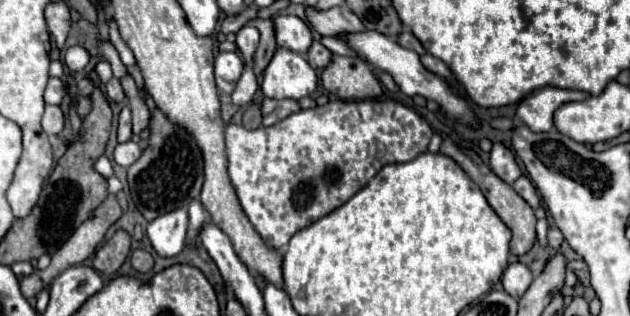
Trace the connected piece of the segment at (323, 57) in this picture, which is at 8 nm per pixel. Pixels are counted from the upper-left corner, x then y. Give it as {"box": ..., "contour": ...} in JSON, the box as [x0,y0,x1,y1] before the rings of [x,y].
{"box":[307,39,331,69],"contour":[[[315,39],[315,41],[311,43],[309,51],[307,51],[307,63],[309,63],[313,69],[323,69],[323,67],[327,67],[329,59],[331,59],[331,51],[325,49],[325,47]]]}

